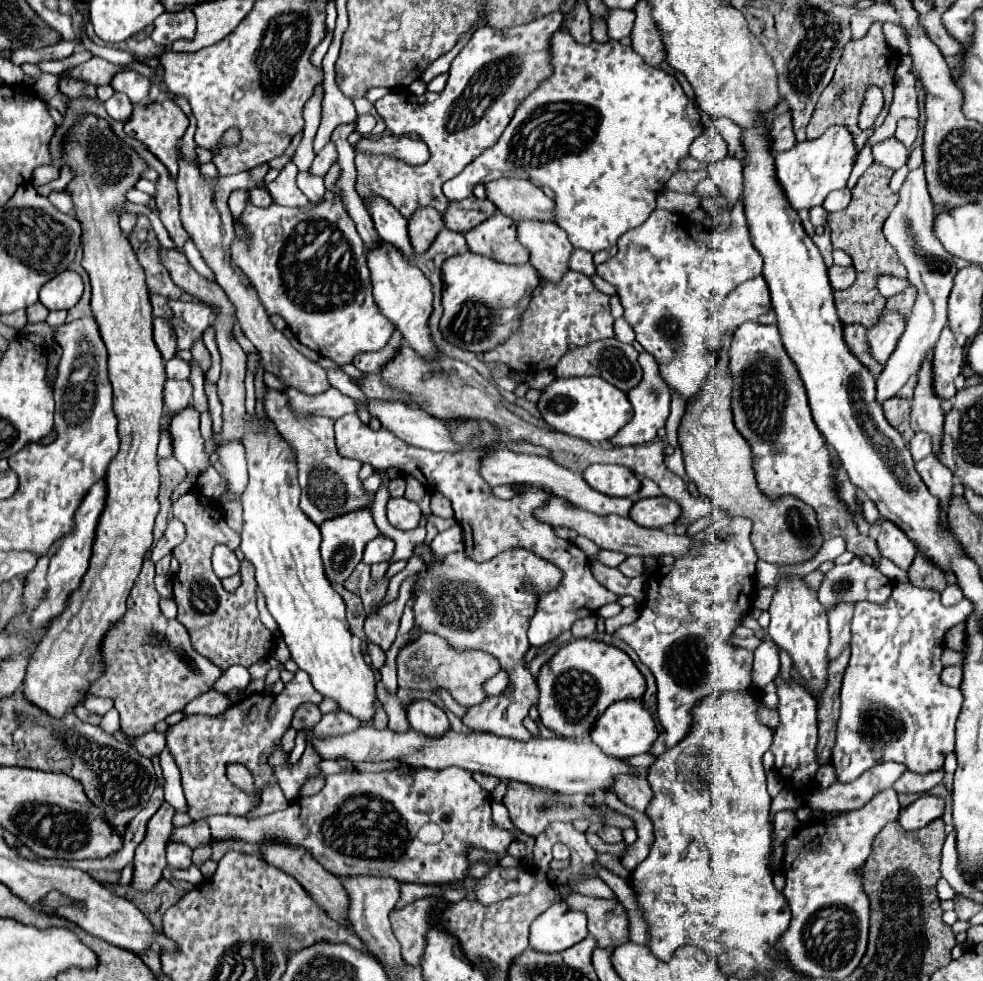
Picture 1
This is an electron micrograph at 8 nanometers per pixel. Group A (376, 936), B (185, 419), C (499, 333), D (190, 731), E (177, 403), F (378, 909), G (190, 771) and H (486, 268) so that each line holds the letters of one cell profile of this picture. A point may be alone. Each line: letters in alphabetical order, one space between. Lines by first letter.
A F
B
C H
D G
E

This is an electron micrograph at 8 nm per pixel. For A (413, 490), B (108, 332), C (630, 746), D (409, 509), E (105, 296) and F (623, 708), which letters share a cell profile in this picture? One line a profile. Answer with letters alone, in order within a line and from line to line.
A
B E
C F
D

